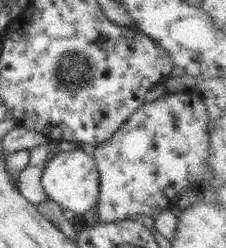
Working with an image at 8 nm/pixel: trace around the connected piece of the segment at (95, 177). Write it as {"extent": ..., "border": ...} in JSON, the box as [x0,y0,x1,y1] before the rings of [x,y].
{"extent":[41,149,101,214],"border":[[[79,149],[51,155],[43,165],[41,184],[49,198],[58,203],[62,209],[71,209],[75,214],[83,214],[95,209],[101,193],[99,172],[93,156]]]}

